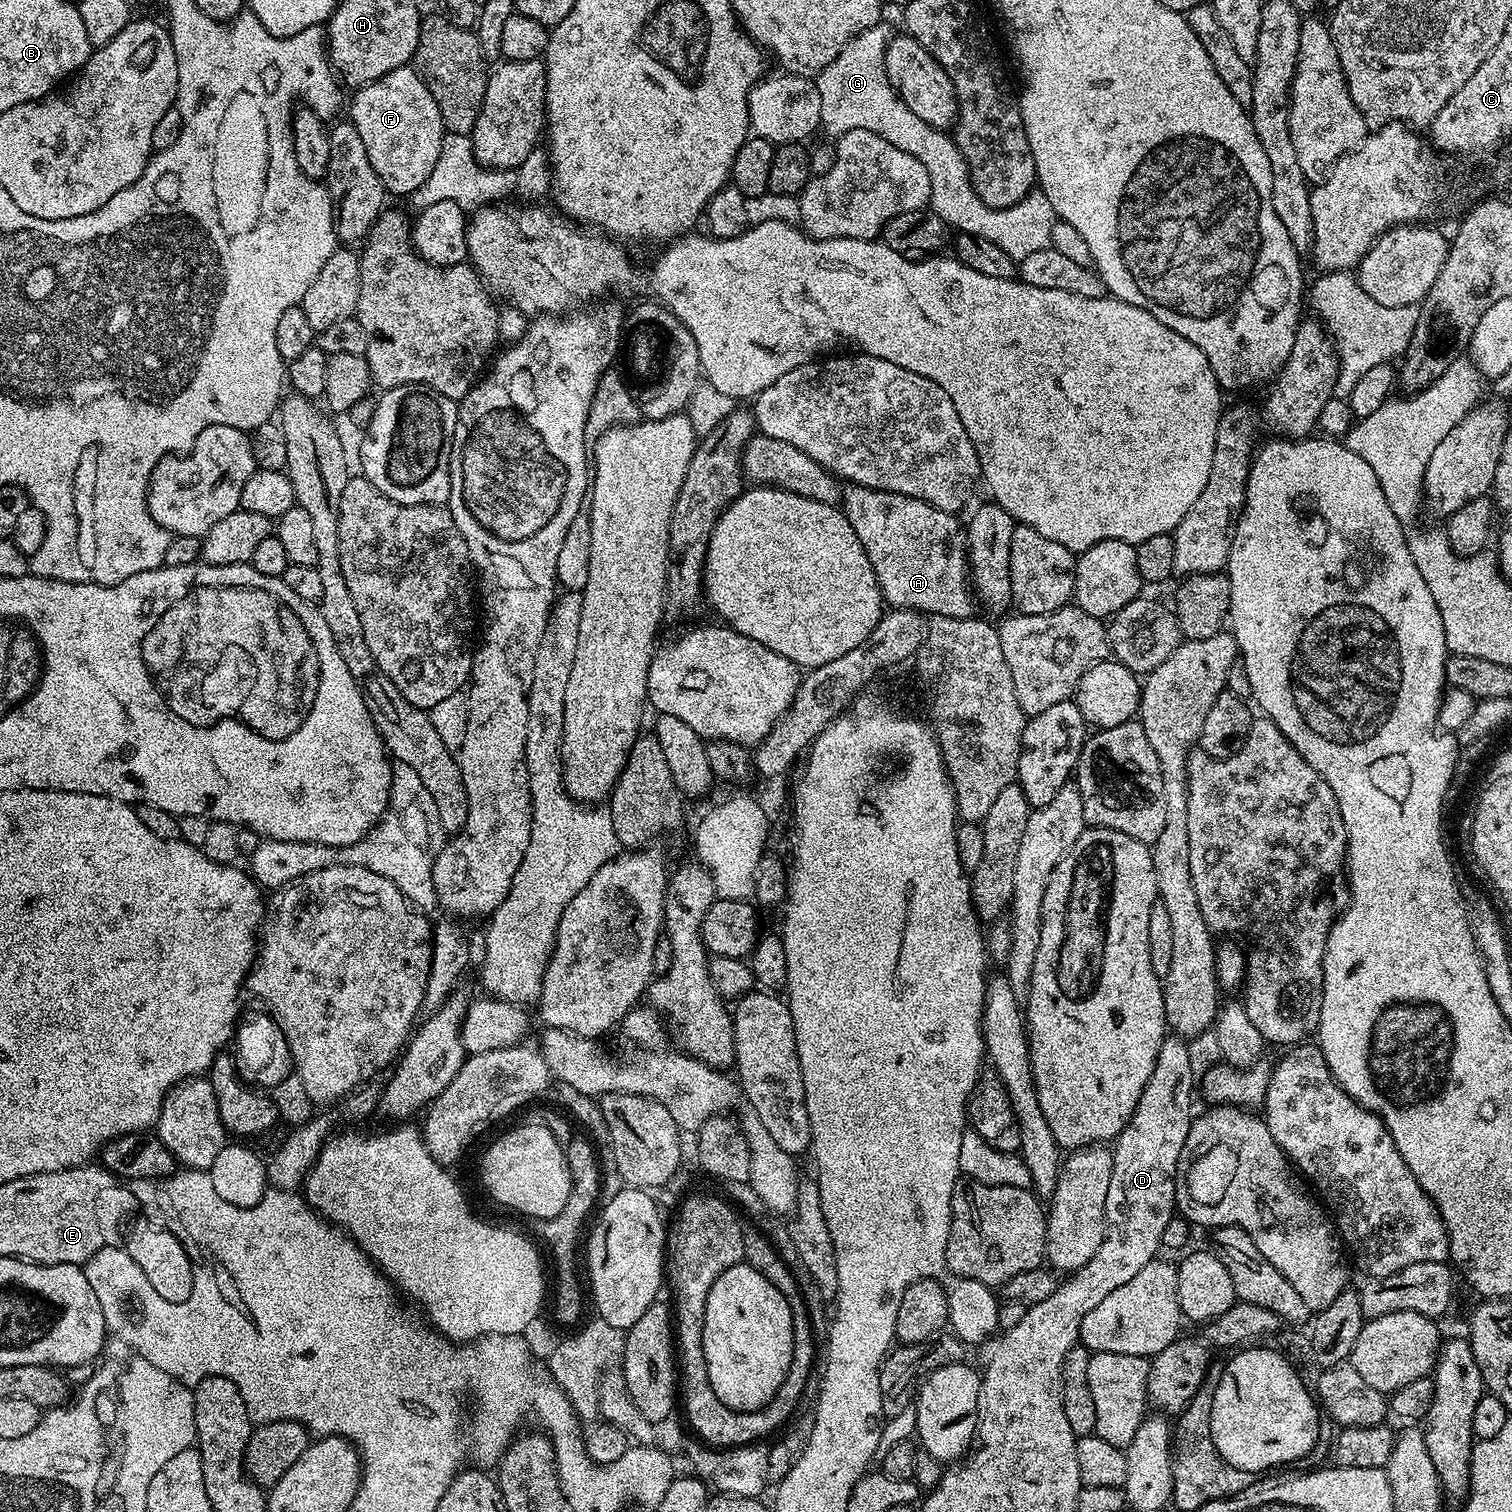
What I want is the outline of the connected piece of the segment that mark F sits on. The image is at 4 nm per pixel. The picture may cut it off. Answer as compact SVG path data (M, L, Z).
M411 66L395 68L390 70L382 78L372 81L355 89L352 96L352 105L348 112L352 115L352 124L356 127L356 136L360 139L360 144L364 147L364 156L368 159L367 167L371 175L379 180L385 193L396 196L407 197L418 190L426 178L430 178L430 170L438 162L442 154L442 142L445 138L444 123L442 114L438 114L438 106L426 90L422 78L417 74L416 69Z

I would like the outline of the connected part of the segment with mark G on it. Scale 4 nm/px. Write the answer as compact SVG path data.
M883 23L875 24L872 28L867 28L864 32L857 34L843 49L836 55L834 60L826 65L815 77L815 84L818 94L821 95L821 106L824 110L830 108L852 108L851 123L857 128L865 128L890 142L890 146L898 146L898 150L906 150L926 166L926 174L930 174L930 186L932 196L930 199L931 211L937 212L944 220L945 224L951 226L956 232L969 232L978 238L986 238L1002 250L1013 260L1019 262L1026 258L1026 254L1034 254L1034 250L1042 250L1050 245L1050 226L1058 219L1056 211L1050 206L1050 198L1039 190L1029 192L1024 200L1019 200L1014 206L1009 208L991 208L978 198L974 190L972 180L968 177L968 167L966 166L962 154L956 149L953 137L945 134L937 128L931 128L918 114L914 114L900 101L900 96L892 88L888 81L887 74L884 73L884 46L890 39L890 32L884 29Z

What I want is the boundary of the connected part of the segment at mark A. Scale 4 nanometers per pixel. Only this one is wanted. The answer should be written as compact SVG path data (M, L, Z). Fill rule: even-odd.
M854 483L843 487L840 506L866 550L887 605L898 610L911 608L913 612L953 616L956 620L973 615L968 541L953 513L943 512L925 500L874 491Z

